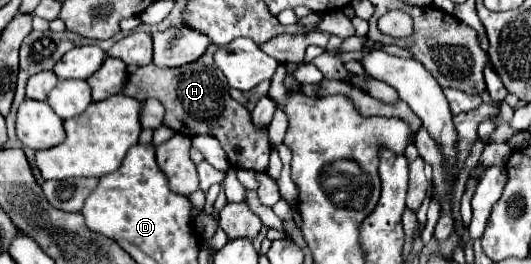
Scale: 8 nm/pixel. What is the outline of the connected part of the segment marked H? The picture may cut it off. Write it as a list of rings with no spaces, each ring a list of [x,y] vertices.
[[[211,45],[201,59],[175,69],[161,69],[153,63],[147,67],[139,67],[127,77],[123,93],[125,95],[143,93],[143,95],[131,95],[135,99],[147,99],[147,97],[159,99],[165,107],[165,119],[163,119],[165,127],[189,137],[211,135],[225,149],[233,169],[251,169],[255,173],[263,173],[269,167],[269,153],[271,153],[267,131],[257,129],[251,121],[251,113],[241,103],[231,99],[227,79],[213,63],[215,49],[217,47]]]

